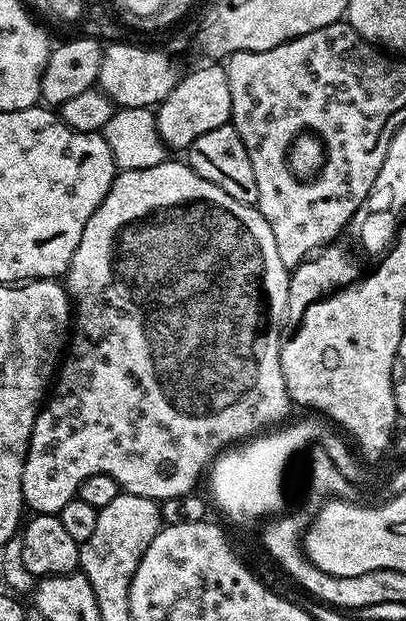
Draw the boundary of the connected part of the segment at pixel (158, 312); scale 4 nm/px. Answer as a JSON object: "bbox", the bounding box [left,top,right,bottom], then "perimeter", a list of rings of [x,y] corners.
{"bbox":[21,160,291,514],"perimeter":[[[167,160],[163,164],[155,164],[155,168],[135,168],[114,174],[113,183],[107,196],[101,201],[99,208],[95,208],[95,212],[91,212],[91,220],[87,220],[87,224],[83,228],[83,236],[79,236],[79,248],[75,248],[75,256],[71,256],[71,264],[63,278],[64,285],[69,291],[72,309],[75,311],[71,318],[71,337],[68,339],[63,361],[56,371],[51,393],[41,409],[38,410],[37,419],[29,437],[29,451],[23,464],[23,488],[21,489],[24,505],[28,509],[30,506],[30,511],[33,514],[57,514],[63,508],[63,504],[67,504],[67,500],[77,497],[79,484],[83,484],[83,480],[87,480],[87,476],[99,476],[100,474],[111,476],[121,486],[122,491],[127,494],[147,496],[154,500],[181,498],[184,494],[194,493],[200,482],[202,485],[215,457],[256,435],[260,435],[262,432],[268,431],[270,428],[276,427],[278,424],[284,423],[289,418],[287,416],[289,409],[291,409],[291,403],[287,384],[283,380],[283,372],[281,371],[281,340],[283,337],[281,317],[287,314],[289,310],[289,276],[290,271],[283,264],[283,260],[279,260],[279,252],[275,249],[275,236],[271,233],[271,224],[267,224],[265,217],[257,211],[256,205],[248,206],[235,200],[235,196],[227,196],[227,192],[223,192],[223,188],[215,188],[215,184],[203,180],[203,176],[196,174],[184,161]]]}

